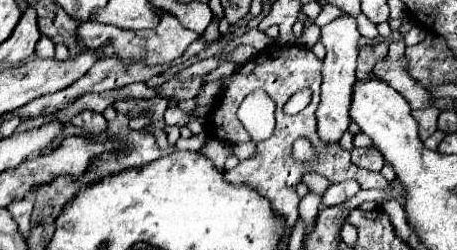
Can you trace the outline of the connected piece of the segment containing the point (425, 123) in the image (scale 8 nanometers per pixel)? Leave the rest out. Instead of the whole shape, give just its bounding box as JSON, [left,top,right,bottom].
[411,106,441,138]

